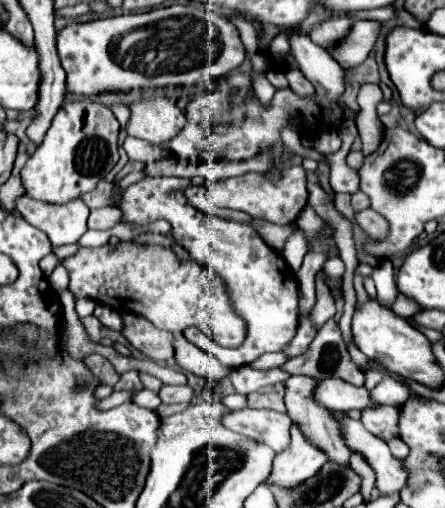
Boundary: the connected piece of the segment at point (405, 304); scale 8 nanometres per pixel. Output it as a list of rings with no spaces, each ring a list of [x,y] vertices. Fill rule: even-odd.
[[[400,297],[400,299],[394,303],[392,311],[394,311],[396,315],[400,315],[400,317],[412,317],[414,313],[418,313],[418,311],[420,311],[420,307],[418,307],[418,305],[412,305],[412,301],[408,301],[408,299]]]

